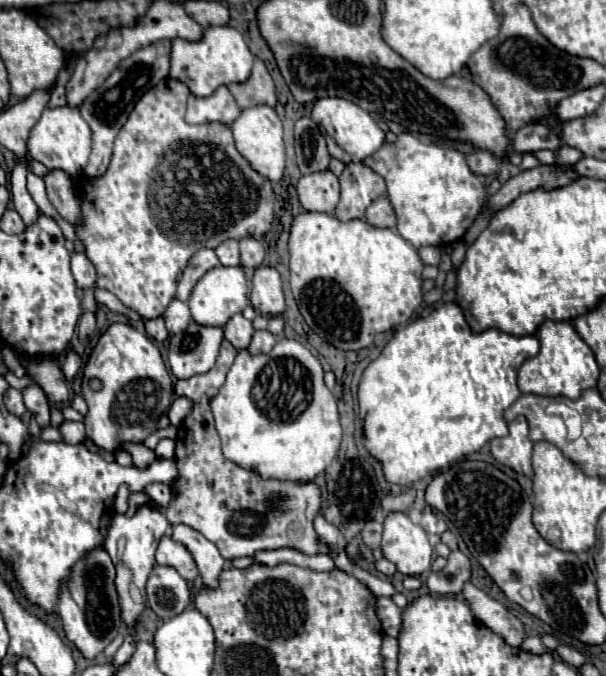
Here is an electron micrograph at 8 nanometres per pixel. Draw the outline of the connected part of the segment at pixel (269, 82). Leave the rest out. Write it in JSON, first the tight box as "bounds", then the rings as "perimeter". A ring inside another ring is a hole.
{"bounds":[229,59,277,109],"perimeter":[[[255,59],[251,77],[241,85],[231,83],[229,91],[235,97],[239,109],[247,109],[251,105],[275,107],[275,103],[277,103],[273,79],[271,79],[271,75],[269,75],[269,71],[267,71],[267,67],[263,65],[261,59]]]}

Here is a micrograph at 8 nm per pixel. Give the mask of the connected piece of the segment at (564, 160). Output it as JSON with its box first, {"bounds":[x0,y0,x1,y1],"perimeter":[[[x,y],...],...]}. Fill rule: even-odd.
{"bounds":[555,145,583,165],"perimeter":[[[561,145],[555,151],[555,157],[557,157],[555,165],[573,165],[575,161],[579,161],[583,157],[583,153],[577,151],[577,149],[573,149],[573,147],[569,147],[569,145]]]}

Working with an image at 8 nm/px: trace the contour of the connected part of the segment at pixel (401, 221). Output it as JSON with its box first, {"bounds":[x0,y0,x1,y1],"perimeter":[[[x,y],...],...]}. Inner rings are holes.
{"bounds":[363,131,485,249],"perimeter":[[[407,131],[399,133],[395,143],[383,143],[383,147],[379,151],[375,151],[371,157],[367,157],[363,163],[385,179],[387,197],[397,215],[397,231],[415,249],[419,249],[423,245],[445,247],[445,245],[461,239],[465,235],[467,227],[479,215],[481,205],[485,201],[485,185],[483,185],[481,177],[469,169],[463,153],[459,153],[455,149],[443,149],[439,145],[425,145],[413,133],[407,133]]]}

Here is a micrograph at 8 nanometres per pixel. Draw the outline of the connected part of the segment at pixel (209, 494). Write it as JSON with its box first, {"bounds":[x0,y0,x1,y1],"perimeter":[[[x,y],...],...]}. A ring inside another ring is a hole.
{"bounds":[165,341,329,559],"perimeter":[[[229,341],[221,343],[219,357],[209,373],[195,375],[175,383],[175,395],[187,397],[193,403],[193,411],[185,417],[185,459],[177,461],[179,479],[171,487],[173,499],[165,511],[171,525],[189,525],[217,545],[223,559],[237,559],[255,555],[263,549],[295,547],[307,555],[329,553],[325,545],[317,543],[313,519],[321,509],[323,497],[319,485],[313,481],[297,483],[283,479],[263,479],[259,473],[241,469],[221,453],[221,441],[213,425],[211,399],[225,383],[225,375],[237,357],[237,349]],[[237,515],[237,525],[229,525]]]}

